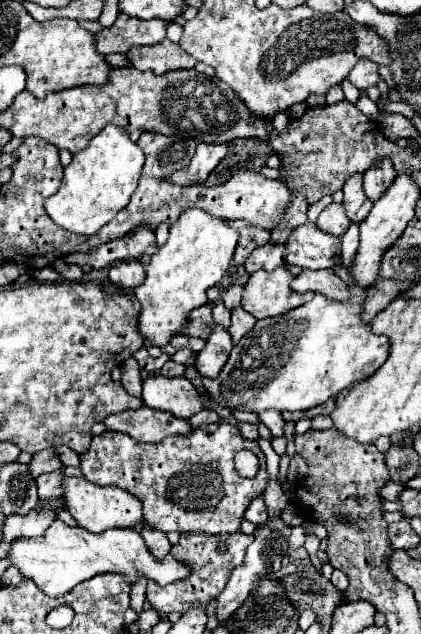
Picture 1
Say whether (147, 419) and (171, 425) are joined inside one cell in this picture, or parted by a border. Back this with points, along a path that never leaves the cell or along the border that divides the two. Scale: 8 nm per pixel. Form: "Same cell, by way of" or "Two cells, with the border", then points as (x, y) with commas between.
Same cell, by way of (160, 429)

